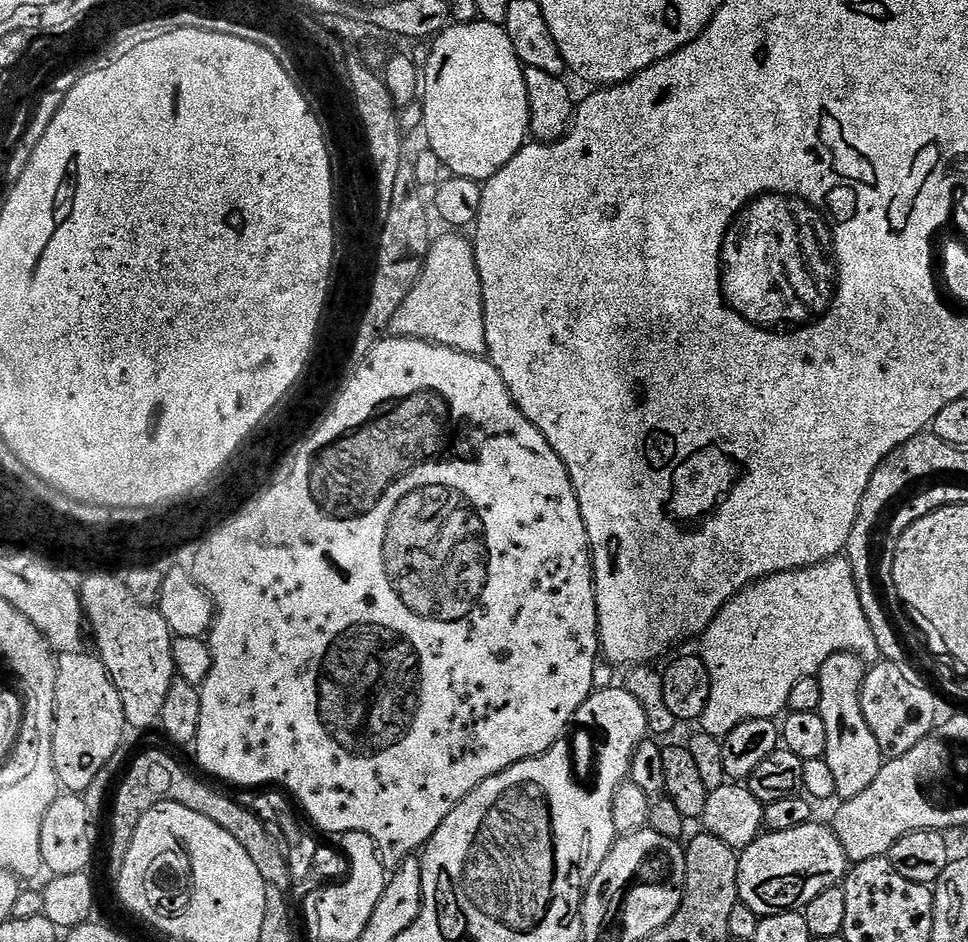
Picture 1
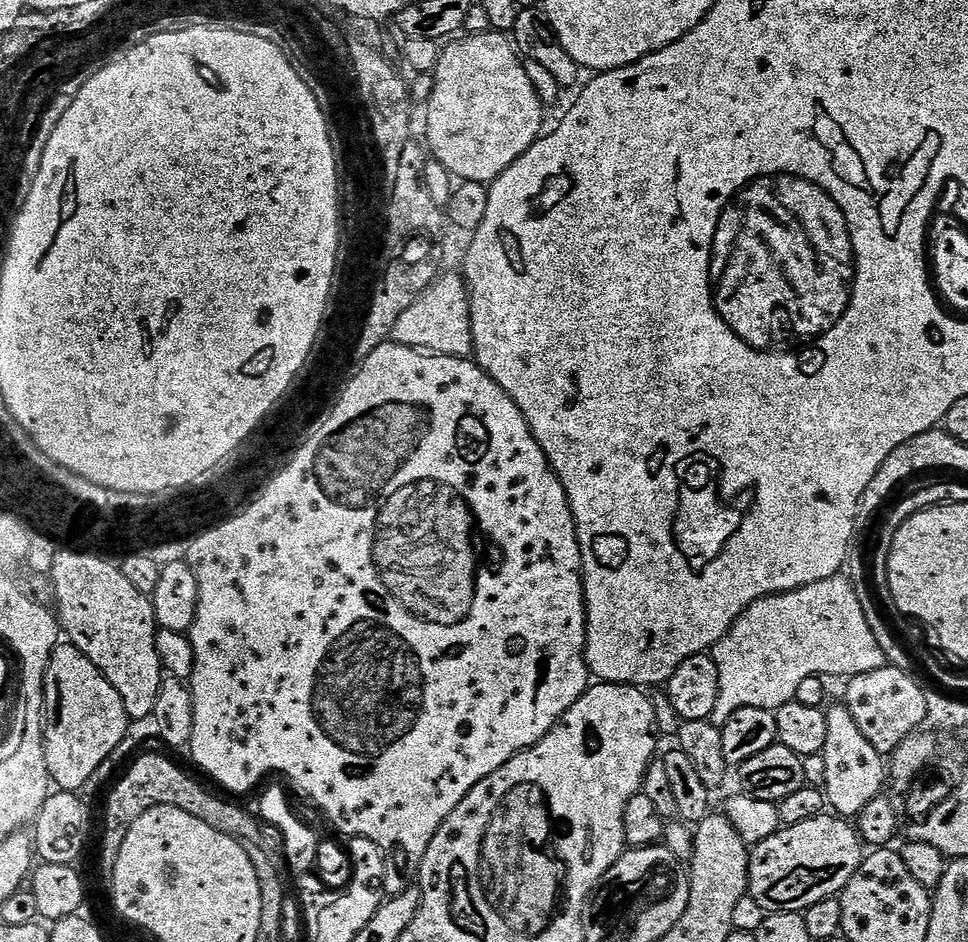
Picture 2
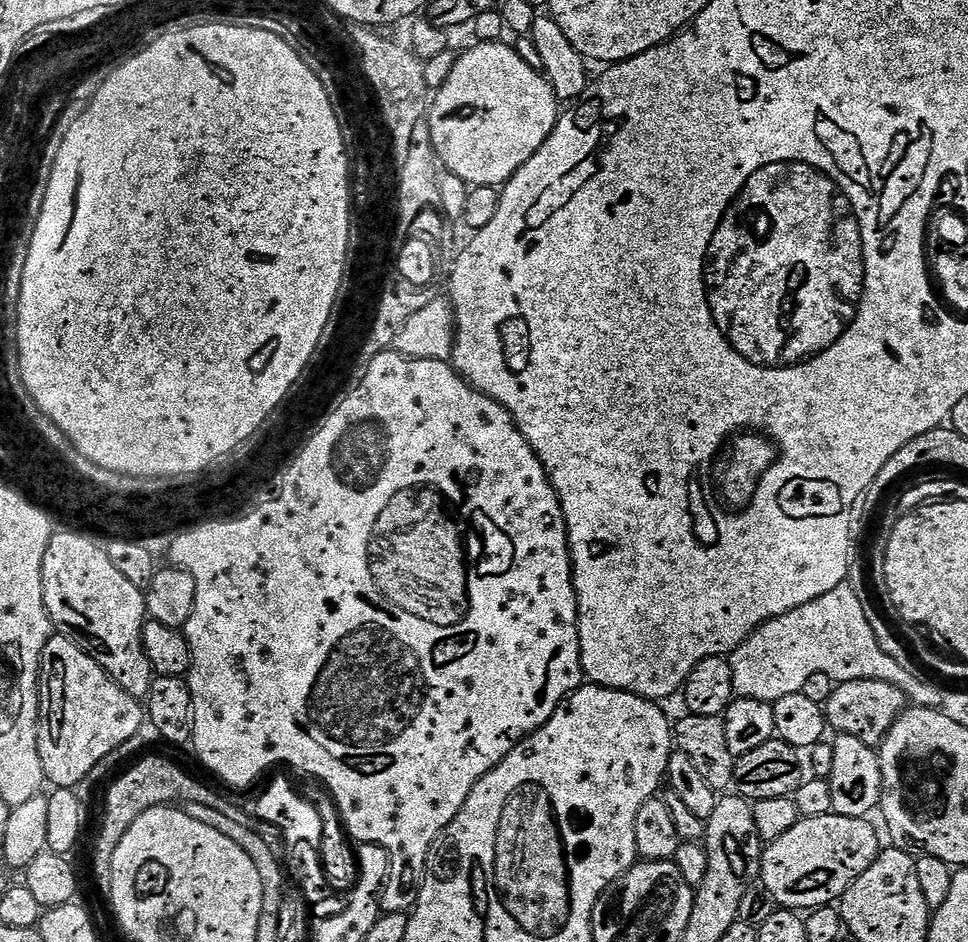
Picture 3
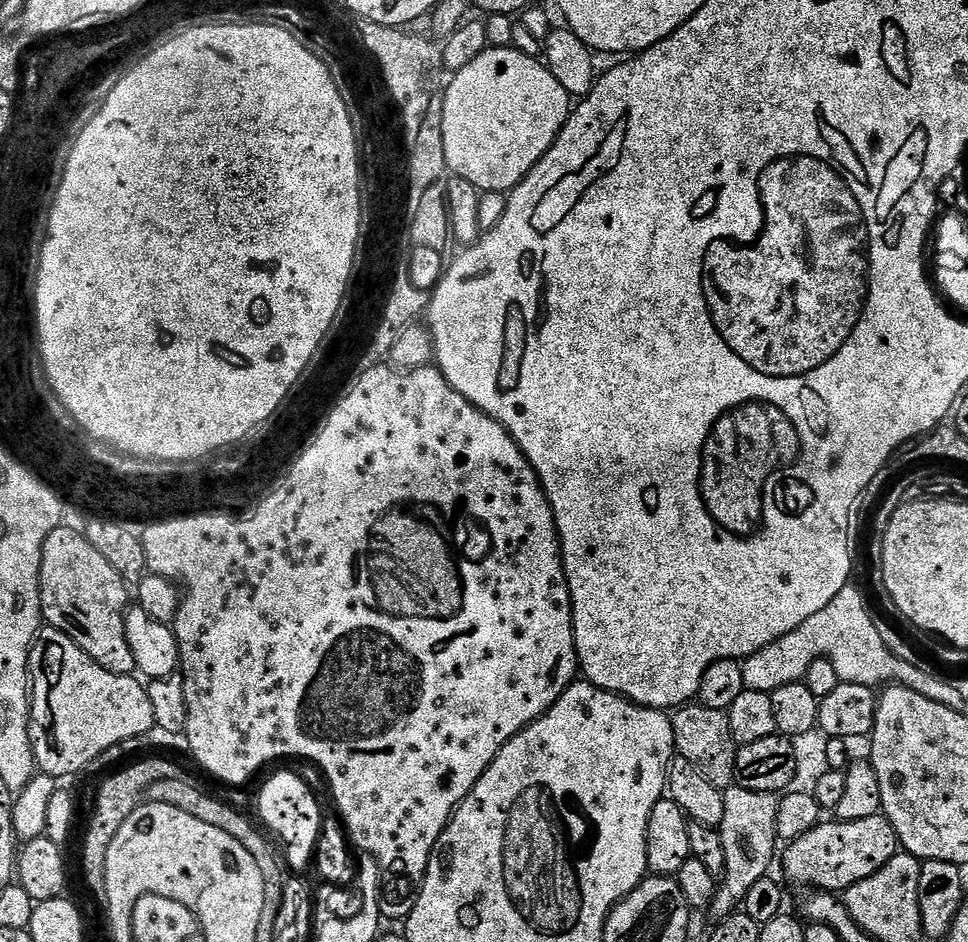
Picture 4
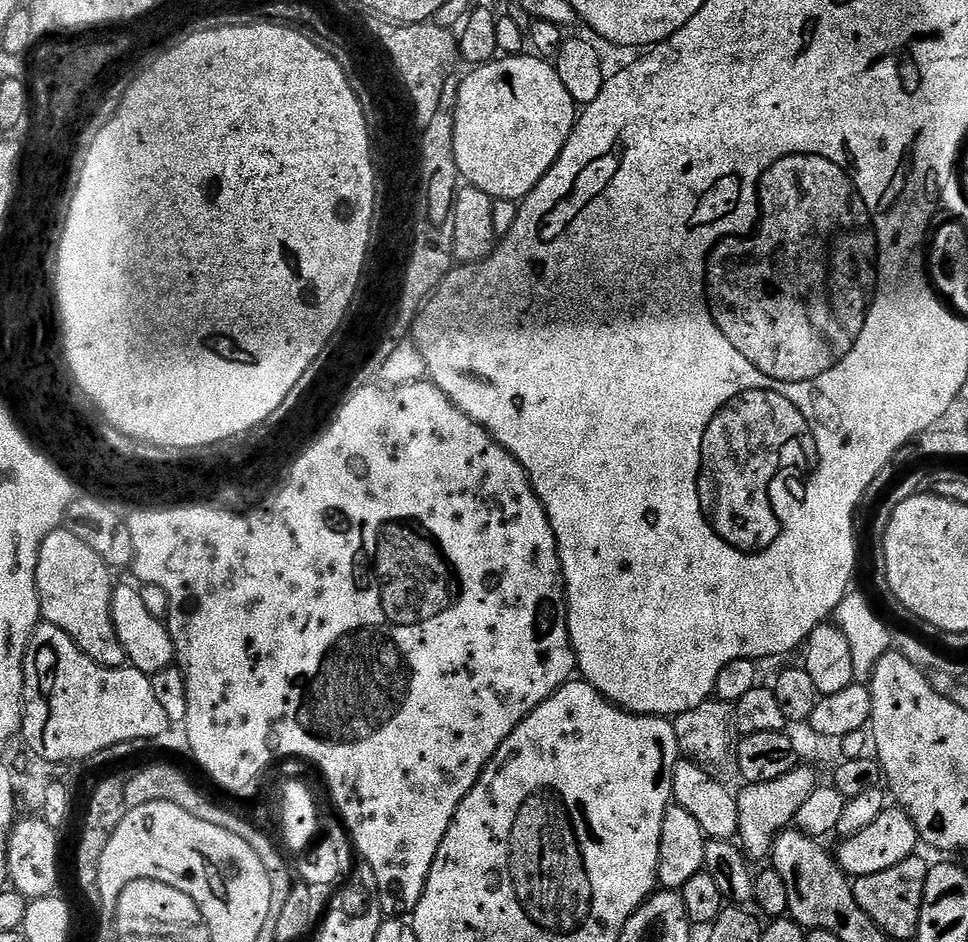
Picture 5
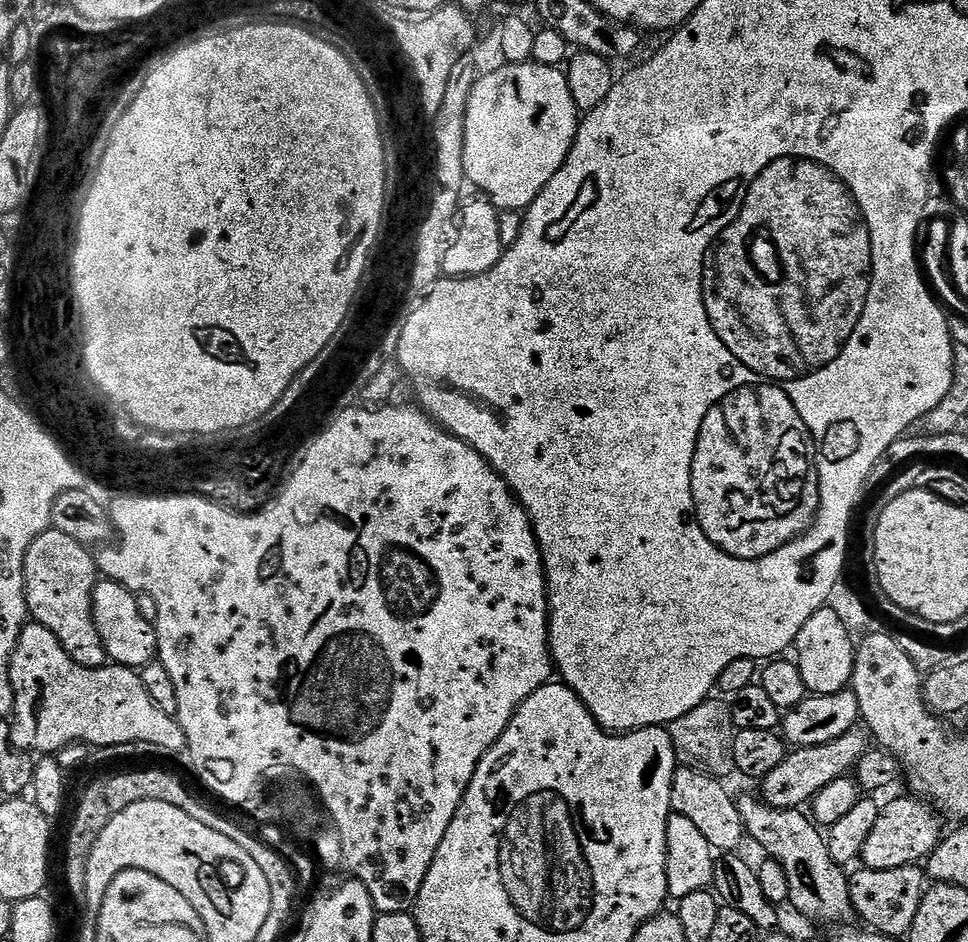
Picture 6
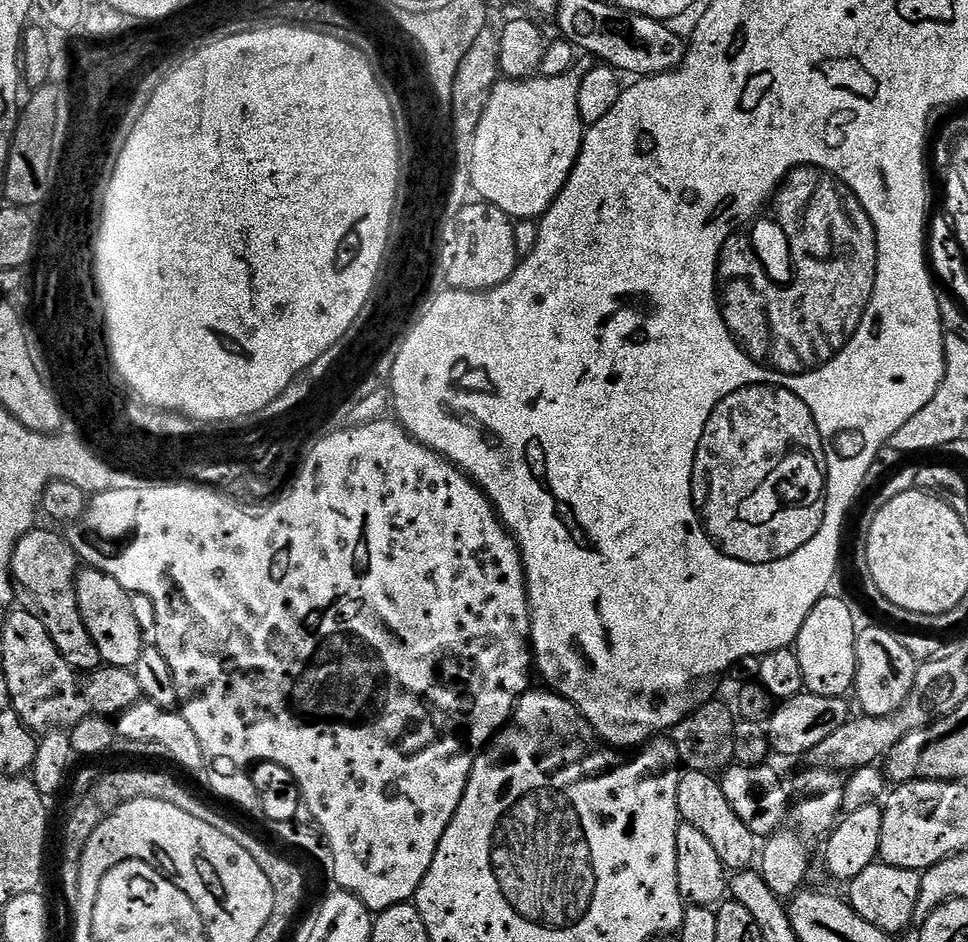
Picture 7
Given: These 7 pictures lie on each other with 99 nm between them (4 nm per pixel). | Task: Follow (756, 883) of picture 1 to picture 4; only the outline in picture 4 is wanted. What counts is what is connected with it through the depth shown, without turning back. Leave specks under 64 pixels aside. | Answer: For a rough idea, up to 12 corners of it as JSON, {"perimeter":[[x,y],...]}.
{"perimeter":[[883,814],[821,822],[783,849],[807,890],[843,894],[898,851]]}

